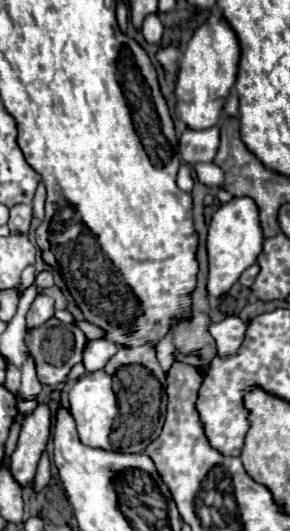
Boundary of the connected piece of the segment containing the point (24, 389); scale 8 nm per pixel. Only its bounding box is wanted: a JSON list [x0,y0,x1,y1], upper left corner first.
[20,358,42,398]

